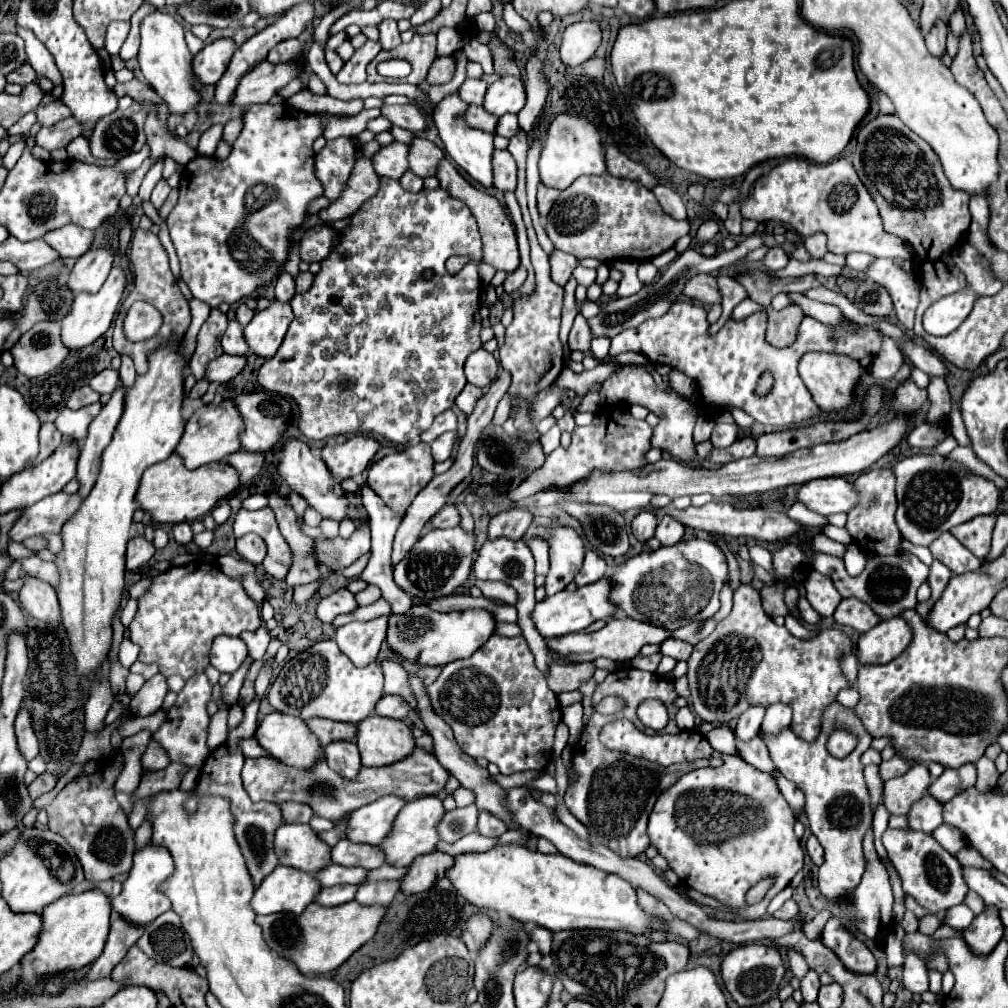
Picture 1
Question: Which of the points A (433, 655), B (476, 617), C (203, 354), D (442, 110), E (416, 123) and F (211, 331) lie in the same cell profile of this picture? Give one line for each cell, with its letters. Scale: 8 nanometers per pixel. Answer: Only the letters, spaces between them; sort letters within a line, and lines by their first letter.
A B
C F
D
E

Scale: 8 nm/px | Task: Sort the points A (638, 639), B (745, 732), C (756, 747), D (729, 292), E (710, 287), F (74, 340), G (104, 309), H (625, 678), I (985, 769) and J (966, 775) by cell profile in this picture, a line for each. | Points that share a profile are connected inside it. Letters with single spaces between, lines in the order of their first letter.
A
B
C
D
E
F G
H
I
J

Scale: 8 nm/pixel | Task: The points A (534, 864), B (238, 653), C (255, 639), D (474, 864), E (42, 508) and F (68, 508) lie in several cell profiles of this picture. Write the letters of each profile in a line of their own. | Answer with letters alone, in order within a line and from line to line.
A D
B
C
E F

